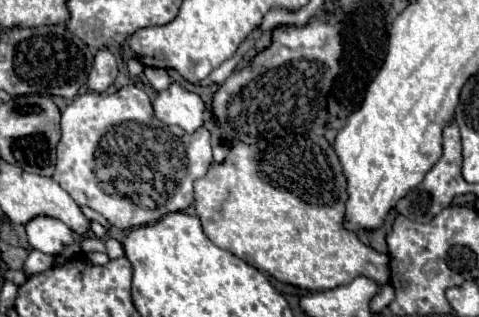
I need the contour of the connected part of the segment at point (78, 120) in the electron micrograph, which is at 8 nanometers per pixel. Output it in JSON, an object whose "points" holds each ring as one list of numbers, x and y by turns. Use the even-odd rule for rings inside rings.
{"points":[[130,84,122,86,114,94,86,92,76,96,74,102,62,112,62,138,58,142,56,156,58,160,52,180,58,182,78,206,88,206,102,214,112,226,130,230,154,224,170,212,182,212,194,202,192,184,208,172,208,166,212,164,212,146,206,128,186,134,178,126,162,124,156,116,150,118,148,94],[120,176,128,182,130,192,120,192]]}

